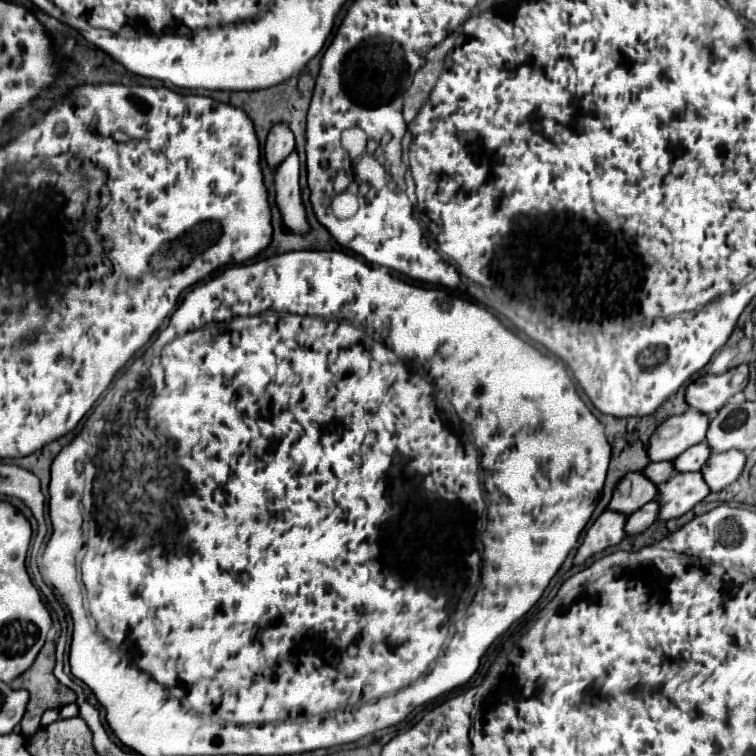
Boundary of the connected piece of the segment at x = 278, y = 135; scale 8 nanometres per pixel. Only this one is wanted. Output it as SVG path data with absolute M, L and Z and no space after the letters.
M276 124L266 138L266 146L264 146L266 164L272 170L276 170L292 150L294 150L294 136L290 128L286 128L286 124Z

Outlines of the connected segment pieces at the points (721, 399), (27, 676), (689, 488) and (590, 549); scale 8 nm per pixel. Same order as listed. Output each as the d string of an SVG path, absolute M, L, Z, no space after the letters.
M740 364L720 376L704 374L696 378L692 384L688 384L684 400L688 406L696 408L698 412L712 414L712 412L718 412L730 396L734 396L736 392L742 392L746 382L748 382L746 364Z
M46 642L36 658L36 662L24 672L24 678L18 676L10 686L24 688L30 692L26 714L20 722L22 736L30 738L40 728L40 718L50 708L62 708L76 702L76 696L70 688L58 684L54 678L54 642Z
M672 474L670 480L664 484L658 484L658 520L672 520L680 518L688 510L692 510L698 502L702 502L708 496L706 482L702 480L702 474Z
M606 510L598 516L598 520L588 528L584 542L576 550L574 564L584 564L598 552L604 552L608 546L618 544L624 538L624 514Z

